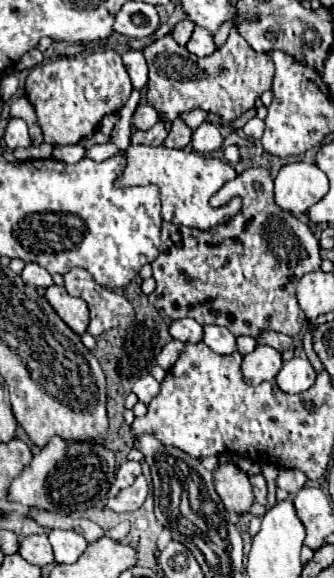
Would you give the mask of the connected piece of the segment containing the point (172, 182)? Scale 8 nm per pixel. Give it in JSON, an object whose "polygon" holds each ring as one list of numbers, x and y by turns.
{"polygon":[[129,146,127,148,127,168,123,176,117,180,117,186,145,186,155,184,161,190,161,202,163,202,163,220,199,228,199,230,211,230,219,224,227,224,231,218,237,216,237,210,241,208,241,198,235,196,227,204,213,208,209,204,211,196,219,192,223,184,233,180,237,176,235,168,229,162,223,162,213,156,203,156,199,152,187,152,187,150,173,150,165,146]]}

